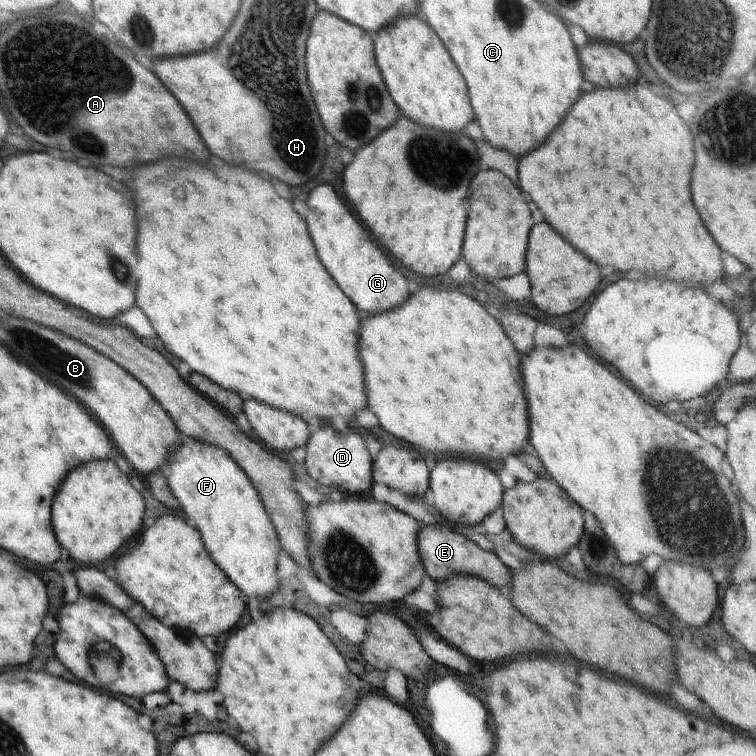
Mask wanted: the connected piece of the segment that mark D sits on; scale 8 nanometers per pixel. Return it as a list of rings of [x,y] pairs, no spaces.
[[[328,422],[310,436],[305,446],[305,466],[308,474],[322,486],[328,486],[343,493],[364,494],[369,492],[373,483],[372,458],[360,434],[350,430],[346,436],[338,433]]]

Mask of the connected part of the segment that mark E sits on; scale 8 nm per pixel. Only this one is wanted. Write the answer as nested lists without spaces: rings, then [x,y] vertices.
[[[421,526],[418,532],[418,554],[422,558],[425,574],[435,583],[442,584],[452,576],[474,576],[495,586],[502,594],[508,596],[512,590],[511,570],[492,552],[487,552],[467,537],[447,527]]]

